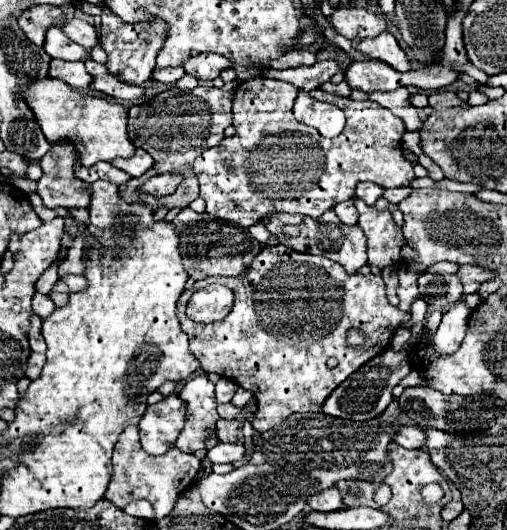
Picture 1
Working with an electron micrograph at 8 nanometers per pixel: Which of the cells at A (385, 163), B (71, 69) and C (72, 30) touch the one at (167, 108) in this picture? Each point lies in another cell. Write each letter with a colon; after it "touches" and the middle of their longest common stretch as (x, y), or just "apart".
A: touches (203, 152)
B: apart
C: apart

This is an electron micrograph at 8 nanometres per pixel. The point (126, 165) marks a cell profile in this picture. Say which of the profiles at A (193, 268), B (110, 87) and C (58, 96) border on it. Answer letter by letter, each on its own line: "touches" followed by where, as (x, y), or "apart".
A: apart
B: apart
C: touches (123, 157)

